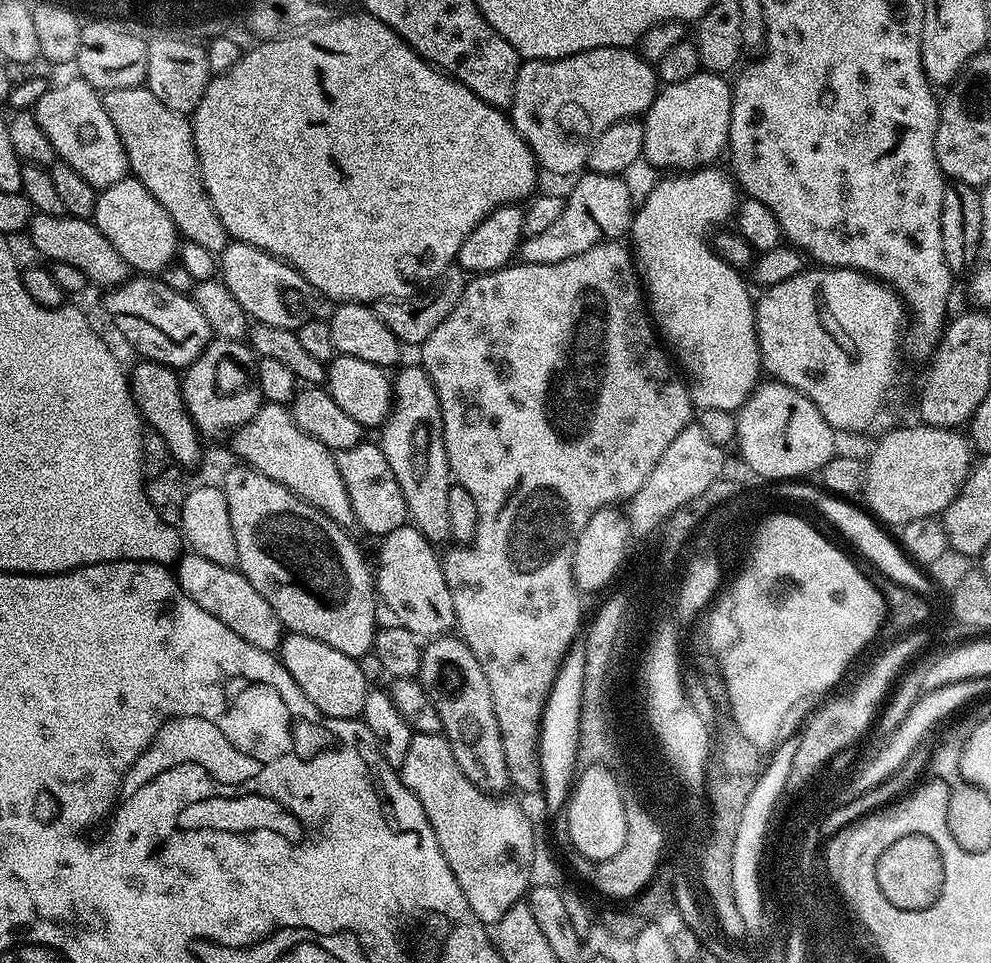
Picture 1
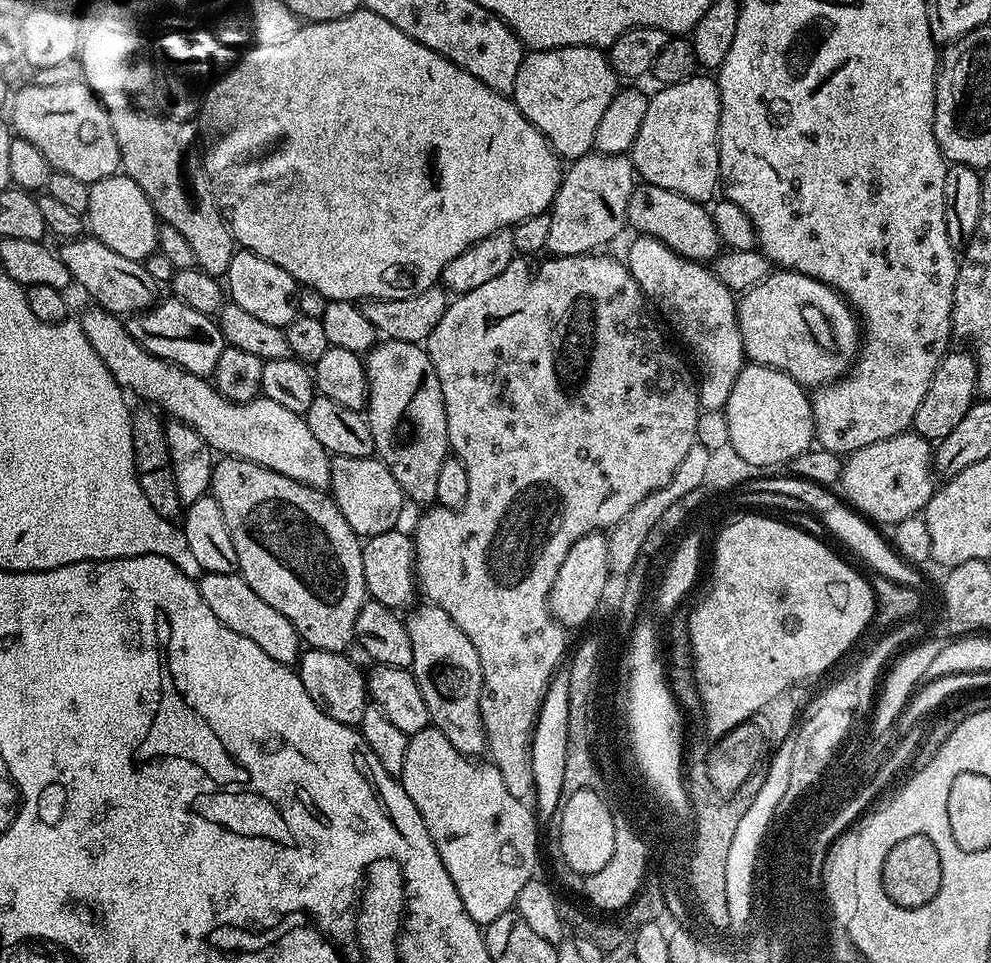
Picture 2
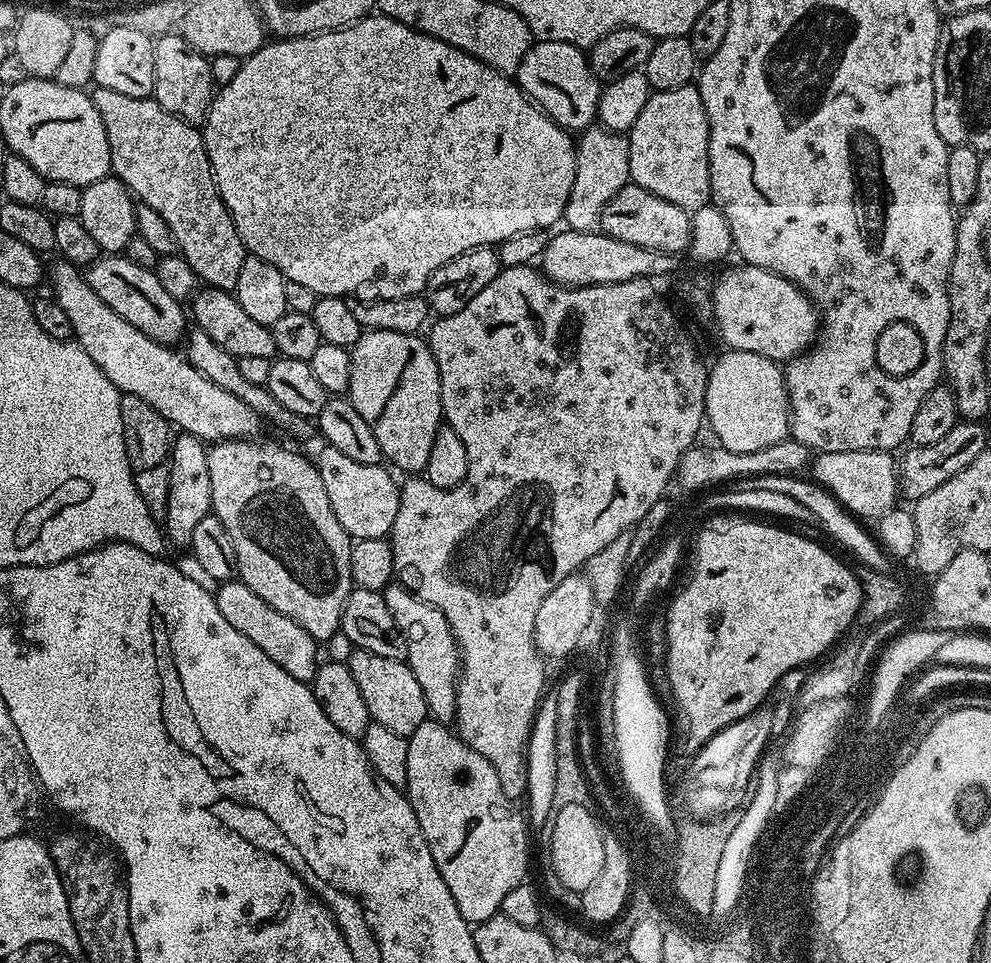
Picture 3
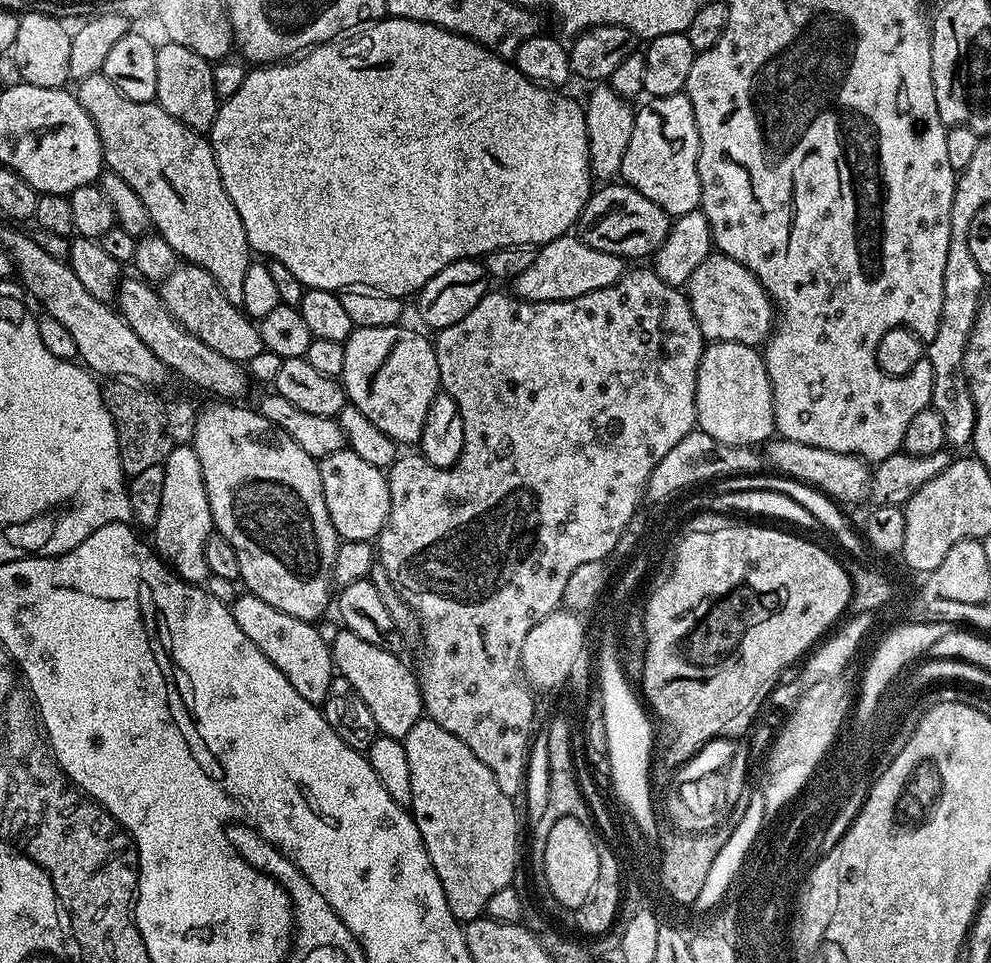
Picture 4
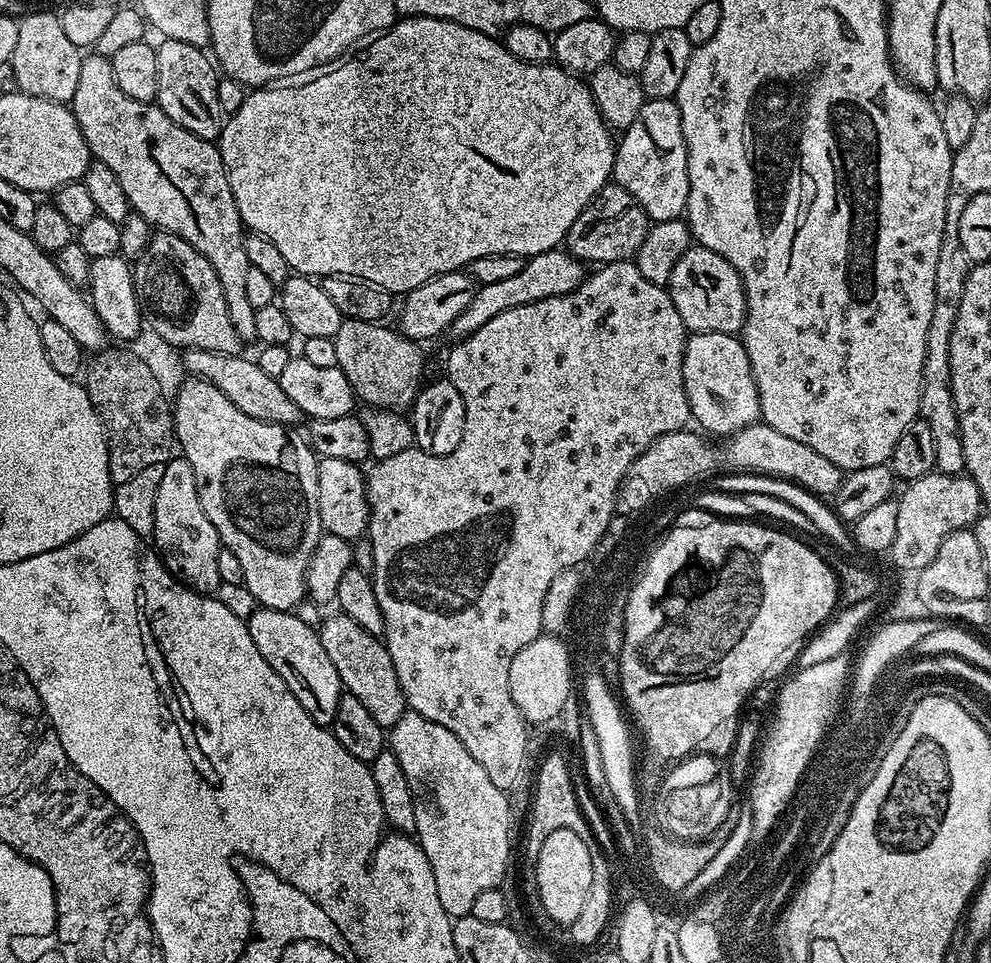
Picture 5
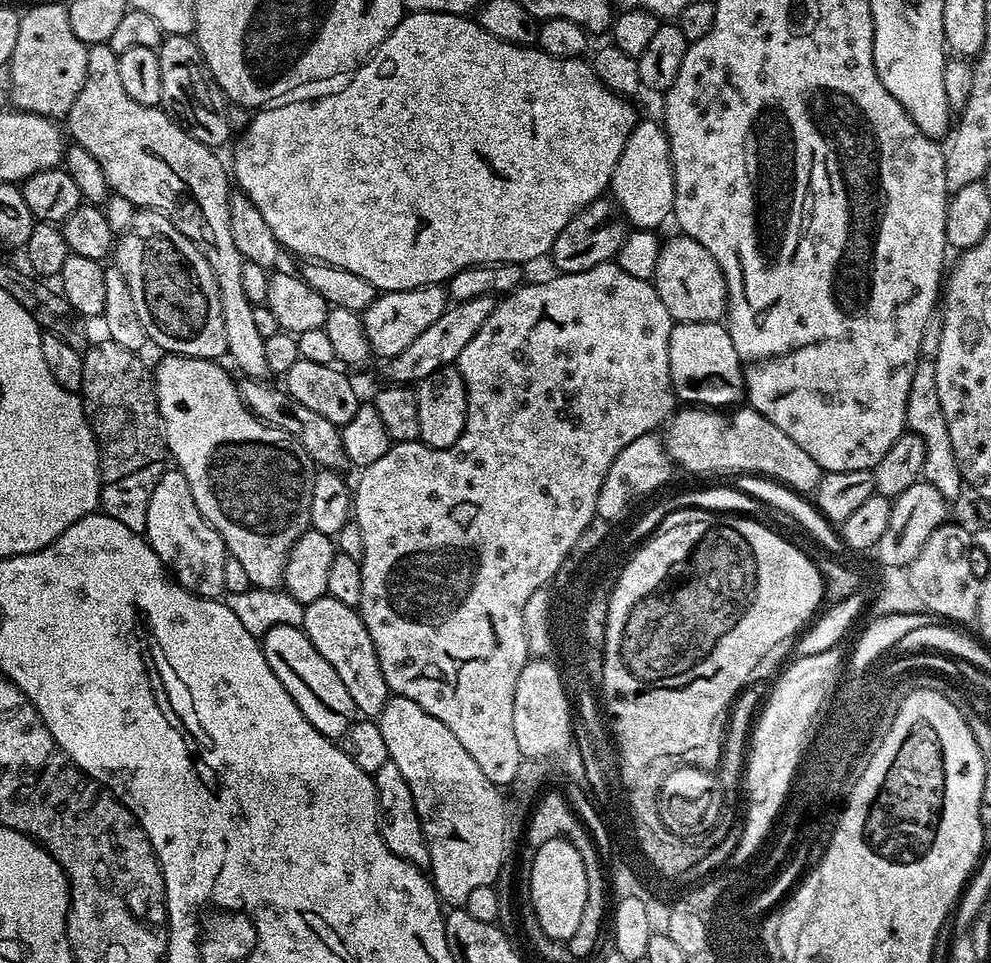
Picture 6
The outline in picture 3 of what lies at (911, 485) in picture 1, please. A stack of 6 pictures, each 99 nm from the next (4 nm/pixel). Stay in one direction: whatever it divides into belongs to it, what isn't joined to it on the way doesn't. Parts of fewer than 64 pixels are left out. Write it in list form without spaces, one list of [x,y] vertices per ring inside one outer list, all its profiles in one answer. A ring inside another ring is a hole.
[[[870,450],[822,452],[811,461],[810,476],[845,510],[857,518],[865,516],[869,522],[872,522],[889,512],[891,508],[897,507],[898,464],[892,452],[871,452]]]

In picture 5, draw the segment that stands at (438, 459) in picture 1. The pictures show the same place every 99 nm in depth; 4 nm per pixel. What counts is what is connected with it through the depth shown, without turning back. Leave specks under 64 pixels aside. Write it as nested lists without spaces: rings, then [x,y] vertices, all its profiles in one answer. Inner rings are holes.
[[[345,318],[332,341],[334,350],[338,350],[336,367],[346,374],[346,378],[350,378],[357,401],[369,408],[388,408],[392,412],[399,412],[411,409],[416,393],[422,387],[425,379],[424,356],[420,353],[421,345],[417,341],[403,336],[395,327],[387,328],[386,325],[384,322]]]

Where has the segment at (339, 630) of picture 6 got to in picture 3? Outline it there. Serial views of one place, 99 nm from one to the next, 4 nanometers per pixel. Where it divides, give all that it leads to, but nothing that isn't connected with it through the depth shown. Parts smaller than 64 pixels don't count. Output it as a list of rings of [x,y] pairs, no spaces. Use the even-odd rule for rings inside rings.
[[[356,648],[346,657],[350,674],[354,674],[354,682],[358,682],[358,690],[362,693],[362,702],[366,702],[371,723],[386,726],[386,730],[394,730],[394,734],[410,737],[424,720],[429,719],[428,703],[422,694],[422,686],[418,686],[418,678],[414,678],[414,670],[404,660],[381,658],[378,654],[370,654],[370,650]]]

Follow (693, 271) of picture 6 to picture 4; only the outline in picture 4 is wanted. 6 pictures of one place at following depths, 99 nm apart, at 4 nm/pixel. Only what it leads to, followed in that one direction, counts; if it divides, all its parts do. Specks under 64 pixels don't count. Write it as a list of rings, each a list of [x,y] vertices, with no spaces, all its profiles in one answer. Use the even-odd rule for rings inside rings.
[[[718,251],[711,252],[699,263],[694,274],[690,274],[686,295],[705,341],[760,346],[774,331],[774,305],[756,275],[746,270],[742,262],[734,262],[734,258],[723,256]]]

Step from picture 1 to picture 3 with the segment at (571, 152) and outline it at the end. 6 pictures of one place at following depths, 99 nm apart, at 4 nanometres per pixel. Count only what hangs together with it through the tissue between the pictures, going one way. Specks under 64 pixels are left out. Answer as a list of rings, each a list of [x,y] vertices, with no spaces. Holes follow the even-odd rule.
[[[536,40],[532,48],[526,50],[526,58],[522,58],[518,70],[514,73],[514,79],[519,84],[524,95],[536,107],[541,108],[559,128],[564,128],[569,134],[579,134],[585,128],[593,127],[602,84],[601,81],[596,79],[594,70],[588,64],[585,49],[574,46],[570,42]]]

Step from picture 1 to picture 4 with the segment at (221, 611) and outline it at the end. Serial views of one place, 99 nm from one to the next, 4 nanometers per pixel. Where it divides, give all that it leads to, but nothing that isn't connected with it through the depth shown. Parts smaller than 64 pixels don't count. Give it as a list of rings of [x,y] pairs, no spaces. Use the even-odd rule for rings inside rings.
[[[251,594],[237,595],[230,607],[234,614],[234,622],[238,622],[242,634],[246,634],[246,638],[250,638],[250,642],[254,642],[254,646],[258,646],[258,650],[262,650],[262,654],[266,654],[266,658],[270,658],[270,662],[274,662],[274,666],[278,666],[278,670],[286,674],[290,686],[294,686],[294,690],[298,690],[298,694],[302,694],[306,702],[323,705],[328,697],[334,669],[329,641],[326,636],[324,640],[323,634],[316,629],[317,625],[306,620],[290,618],[290,614],[274,610],[270,602],[262,602],[262,598]]]

